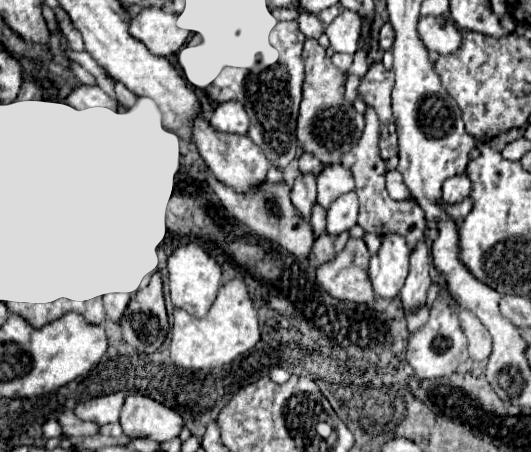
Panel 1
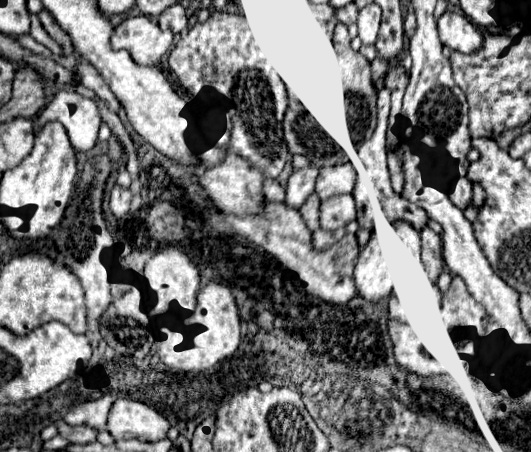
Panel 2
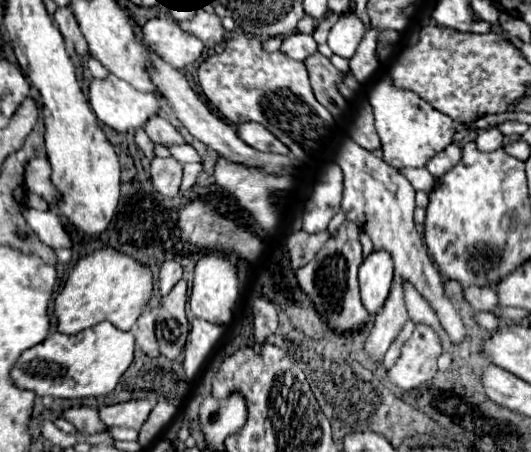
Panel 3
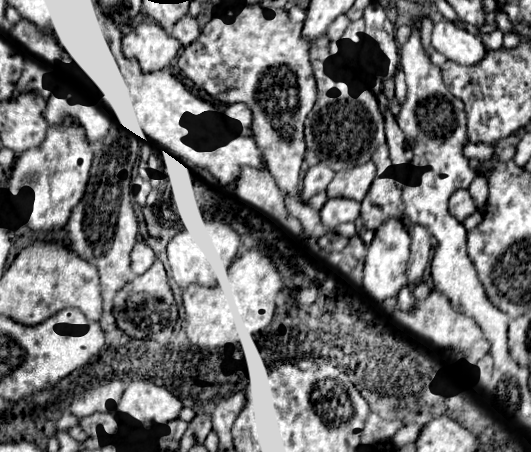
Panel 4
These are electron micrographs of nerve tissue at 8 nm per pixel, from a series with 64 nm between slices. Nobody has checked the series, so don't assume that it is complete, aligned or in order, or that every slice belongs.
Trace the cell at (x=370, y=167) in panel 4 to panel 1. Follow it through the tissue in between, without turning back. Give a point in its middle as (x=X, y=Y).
(x=334, y=181)

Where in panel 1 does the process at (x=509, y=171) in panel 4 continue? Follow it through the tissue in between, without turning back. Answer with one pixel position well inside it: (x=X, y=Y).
(x=513, y=241)

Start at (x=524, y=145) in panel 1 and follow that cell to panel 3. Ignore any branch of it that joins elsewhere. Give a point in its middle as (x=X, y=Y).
(x=490, y=140)

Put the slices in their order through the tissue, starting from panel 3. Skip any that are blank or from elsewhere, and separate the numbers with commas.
3, 1, 2, 4

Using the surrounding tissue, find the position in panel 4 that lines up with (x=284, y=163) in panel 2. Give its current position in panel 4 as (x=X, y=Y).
(x=301, y=163)

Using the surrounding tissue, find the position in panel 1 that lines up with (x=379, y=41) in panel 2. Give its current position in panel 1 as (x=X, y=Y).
(x=354, y=52)

